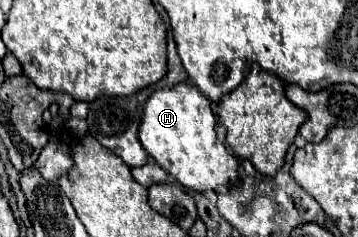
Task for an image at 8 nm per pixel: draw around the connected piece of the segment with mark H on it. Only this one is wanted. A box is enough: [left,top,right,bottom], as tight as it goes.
[140,82,238,190]

